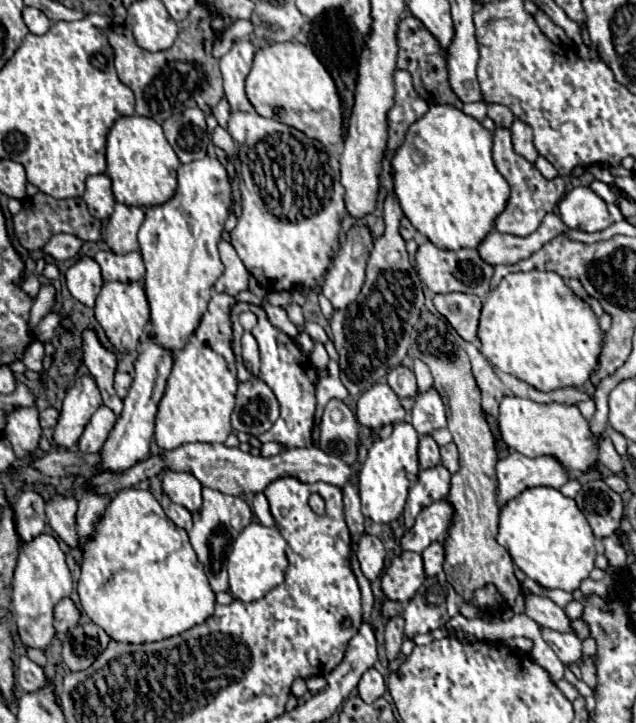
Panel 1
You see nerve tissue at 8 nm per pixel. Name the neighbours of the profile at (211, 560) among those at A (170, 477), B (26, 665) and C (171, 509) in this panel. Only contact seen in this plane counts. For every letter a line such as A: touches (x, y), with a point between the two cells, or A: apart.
A: touches (201, 503)
B: apart
C: touches (192, 523)

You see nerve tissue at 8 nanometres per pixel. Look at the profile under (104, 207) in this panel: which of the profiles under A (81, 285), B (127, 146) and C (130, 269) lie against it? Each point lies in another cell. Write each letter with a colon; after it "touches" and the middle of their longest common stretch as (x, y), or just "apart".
A: apart
B: touches (111, 185)
C: apart

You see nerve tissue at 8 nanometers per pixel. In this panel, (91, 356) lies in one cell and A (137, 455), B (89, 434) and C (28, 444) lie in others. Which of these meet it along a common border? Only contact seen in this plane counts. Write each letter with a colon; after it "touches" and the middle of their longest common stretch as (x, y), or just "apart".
A: touches (122, 409)
B: touches (110, 409)
C: apart

